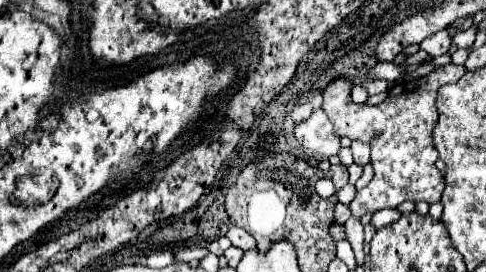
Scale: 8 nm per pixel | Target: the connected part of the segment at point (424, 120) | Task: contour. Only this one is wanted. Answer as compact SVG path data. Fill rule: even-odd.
M446 64L438 66L432 74L422 78L410 78L396 84L388 98L382 104L356 104L350 98L352 84L348 78L334 78L324 90L324 104L322 110L334 124L334 132L338 136L346 136L350 140L358 140L368 144L372 150L372 168L374 178L362 190L358 190L350 210L354 216L364 216L366 212L378 212L382 208L396 208L404 200L412 202L428 202L434 204L440 200L444 192L444 178L436 170L434 162L438 160L436 146L432 144L432 128L436 126L438 112L436 112L436 92L444 84L454 84L466 74L464 66ZM346 132L346 134L340 134ZM380 132L380 138L374 134Z

